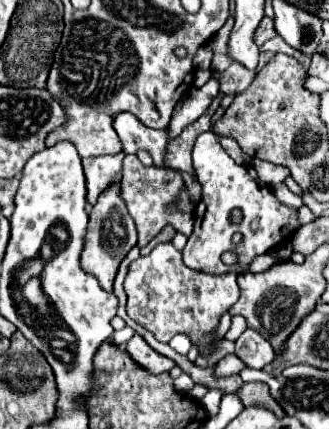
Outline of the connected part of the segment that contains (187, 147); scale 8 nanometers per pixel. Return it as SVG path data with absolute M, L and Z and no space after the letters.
M223 95L215 97L213 103L211 103L211 107L209 107L195 123L187 125L179 137L175 137L175 139L169 141L167 145L167 159L165 159L165 163L167 163L169 167L193 175L193 165L191 165L191 163L193 163L193 161L191 161L193 143L195 143L195 139L197 139L199 133L209 131L209 121L211 121L213 113L217 111L221 99L223 99Z

